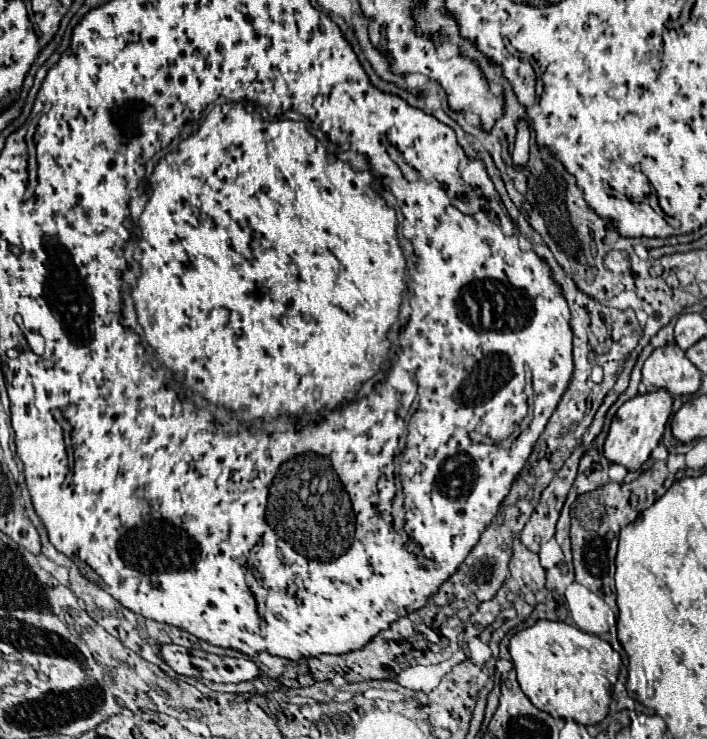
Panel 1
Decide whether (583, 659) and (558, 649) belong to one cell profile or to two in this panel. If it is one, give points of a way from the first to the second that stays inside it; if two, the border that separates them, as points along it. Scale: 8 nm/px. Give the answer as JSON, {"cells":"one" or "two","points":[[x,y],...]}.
{"cells":"one","points":[[568,662]]}

